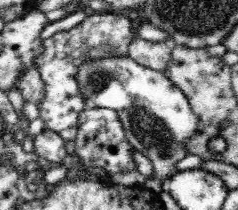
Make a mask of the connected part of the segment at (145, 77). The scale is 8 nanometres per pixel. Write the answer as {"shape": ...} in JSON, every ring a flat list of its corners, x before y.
{"shape":[[109,57,83,63,78,70,78,83,86,108,110,108,118,112,126,139,135,151,147,157,153,165,154,176,146,178,143,188,155,194,164,190,164,184,179,172,178,163,189,155,187,141,201,130,200,118,193,112,185,93,169,80,164,72,137,64,131,57]]}

